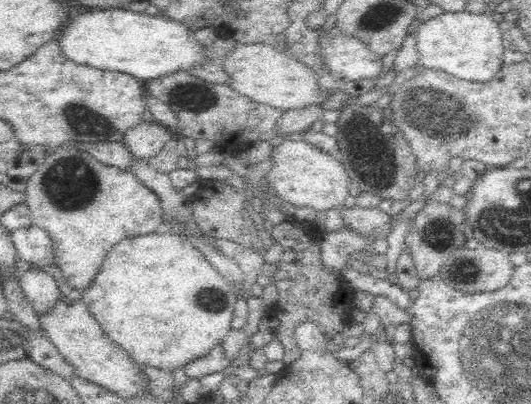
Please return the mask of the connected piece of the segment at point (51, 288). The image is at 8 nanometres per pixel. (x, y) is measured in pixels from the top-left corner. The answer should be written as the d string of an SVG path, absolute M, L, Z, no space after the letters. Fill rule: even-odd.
M41 268L19 272L18 284L32 308L38 314L48 312L63 298L63 294L59 290L59 286L53 279L53 276L47 274Z

